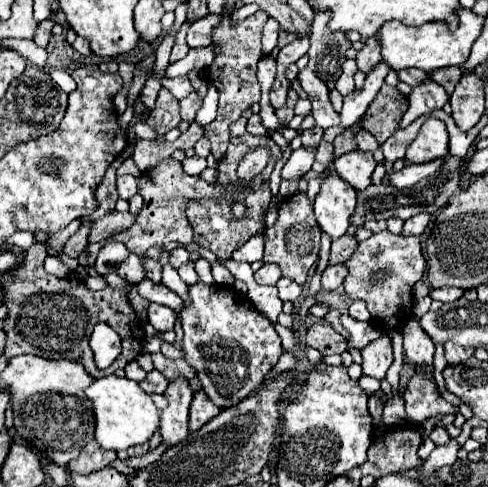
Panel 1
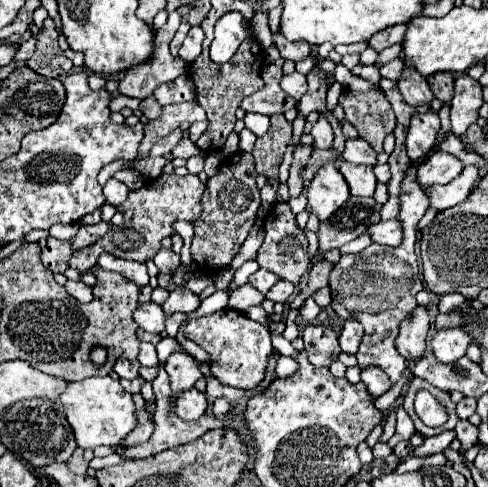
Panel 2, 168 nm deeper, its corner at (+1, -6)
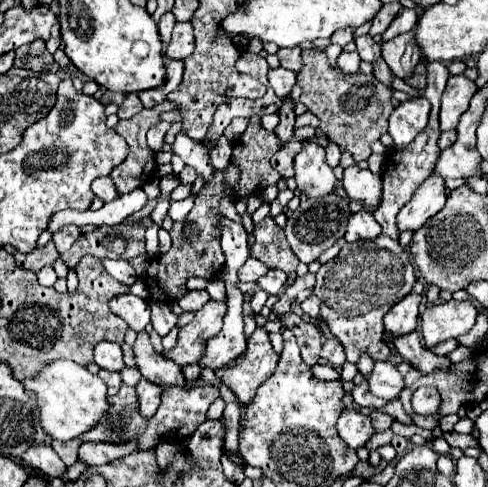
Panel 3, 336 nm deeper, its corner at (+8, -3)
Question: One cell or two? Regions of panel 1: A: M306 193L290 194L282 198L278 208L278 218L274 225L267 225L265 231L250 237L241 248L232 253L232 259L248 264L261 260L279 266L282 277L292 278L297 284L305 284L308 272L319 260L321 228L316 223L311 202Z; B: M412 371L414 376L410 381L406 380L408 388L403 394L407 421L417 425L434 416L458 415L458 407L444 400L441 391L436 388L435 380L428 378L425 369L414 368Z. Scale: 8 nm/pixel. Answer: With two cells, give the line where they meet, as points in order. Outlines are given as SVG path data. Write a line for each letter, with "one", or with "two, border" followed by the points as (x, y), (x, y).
A: two, border (264, 231), (262, 234), (264, 242), (262, 260)
B: one

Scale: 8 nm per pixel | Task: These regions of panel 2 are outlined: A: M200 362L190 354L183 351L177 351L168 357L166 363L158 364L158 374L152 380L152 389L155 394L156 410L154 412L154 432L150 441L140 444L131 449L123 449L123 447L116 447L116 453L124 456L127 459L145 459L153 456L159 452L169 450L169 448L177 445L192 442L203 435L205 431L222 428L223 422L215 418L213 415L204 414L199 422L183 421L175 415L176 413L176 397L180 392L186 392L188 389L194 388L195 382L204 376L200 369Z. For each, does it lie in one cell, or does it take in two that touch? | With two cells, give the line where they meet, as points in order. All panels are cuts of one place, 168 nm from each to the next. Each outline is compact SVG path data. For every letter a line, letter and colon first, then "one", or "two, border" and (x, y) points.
A: two, border (165, 363), (164, 370), (170, 387), (169, 410), (174, 414)

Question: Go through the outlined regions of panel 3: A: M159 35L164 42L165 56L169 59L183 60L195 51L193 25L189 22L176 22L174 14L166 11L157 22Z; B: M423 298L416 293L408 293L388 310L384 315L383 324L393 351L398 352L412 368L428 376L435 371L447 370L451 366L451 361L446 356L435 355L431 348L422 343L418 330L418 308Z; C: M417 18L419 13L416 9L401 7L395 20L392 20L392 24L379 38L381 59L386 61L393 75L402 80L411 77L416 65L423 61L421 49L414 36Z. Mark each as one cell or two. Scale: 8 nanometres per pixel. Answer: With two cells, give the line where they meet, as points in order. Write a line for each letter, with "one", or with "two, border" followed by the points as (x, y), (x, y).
A: two, border (177, 22), (173, 25), (170, 39), (165, 46)
B: two, border (417, 330), (403, 334), (389, 337)
C: two, border (413, 31), (410, 29), (394, 36), (390, 40), (380, 42)

